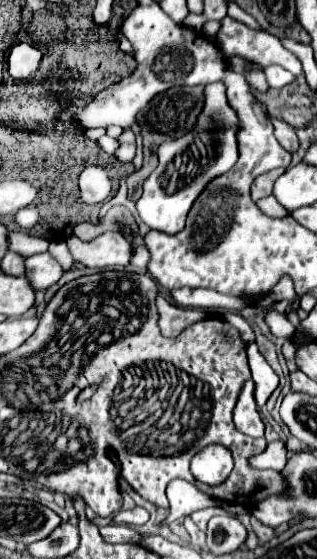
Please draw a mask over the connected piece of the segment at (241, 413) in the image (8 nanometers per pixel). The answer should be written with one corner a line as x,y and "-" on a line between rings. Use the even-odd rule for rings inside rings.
248,379
240,391
234,407
234,425
238,431
250,437
264,437
264,423
254,401
254,381

